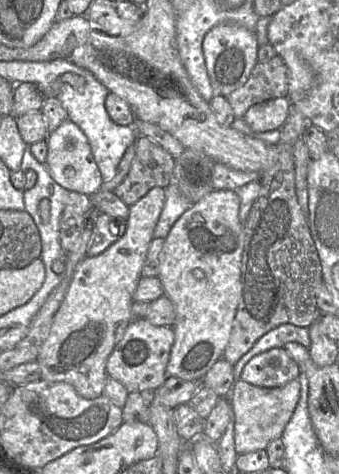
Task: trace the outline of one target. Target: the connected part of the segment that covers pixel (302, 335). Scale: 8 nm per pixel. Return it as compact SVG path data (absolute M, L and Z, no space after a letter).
M282 324L264 334L259 338L253 347L245 353L234 365L234 379L240 379L244 366L256 355L272 348L284 348L285 344L296 342L309 349L310 338L307 327L294 326L292 324Z

